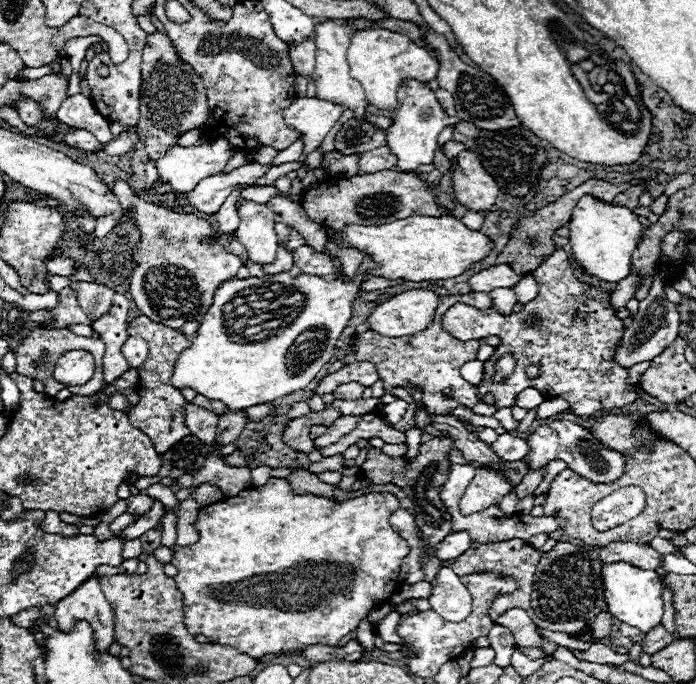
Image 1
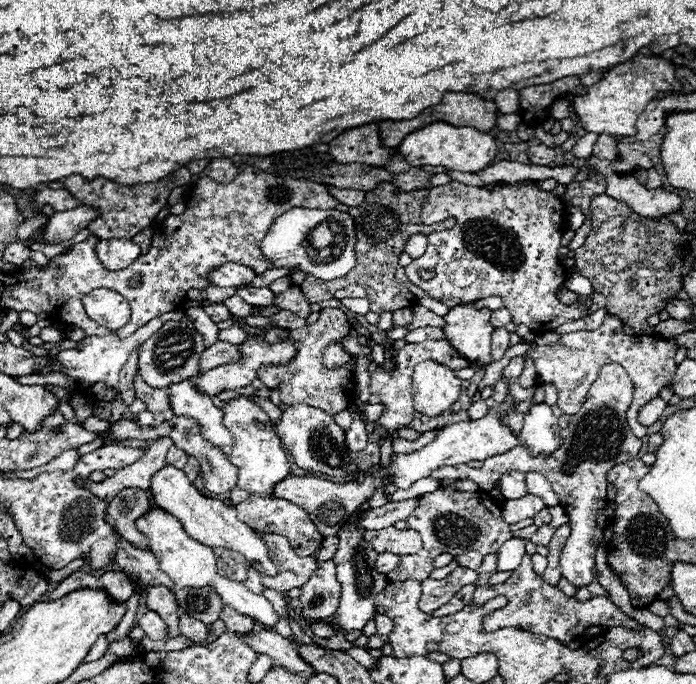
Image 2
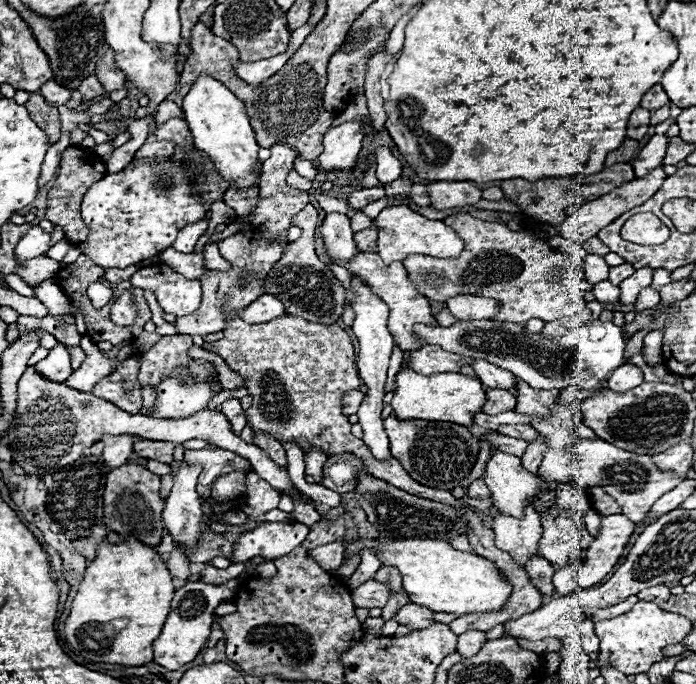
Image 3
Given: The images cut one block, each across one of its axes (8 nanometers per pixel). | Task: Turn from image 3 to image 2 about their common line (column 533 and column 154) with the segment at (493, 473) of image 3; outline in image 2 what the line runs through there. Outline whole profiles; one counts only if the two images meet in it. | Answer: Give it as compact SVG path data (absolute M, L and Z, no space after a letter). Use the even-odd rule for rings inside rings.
M166 464L164 468L160 468L152 480L150 480L150 492L154 496L154 504L158 508L162 508L166 514L178 518L178 522L182 524L182 528L192 536L196 538L198 542L206 542L208 546L216 548L216 546L222 546L222 548L228 548L228 550L234 550L234 552L240 552L248 566L252 566L252 562L260 562L264 572L268 576L276 574L276 568L272 564L272 560L268 558L268 548L266 544L254 534L254 530L250 526L246 526L244 522L240 522L236 518L236 510L234 508L226 508L220 500L214 500L214 498L206 498L190 480L188 476Z

